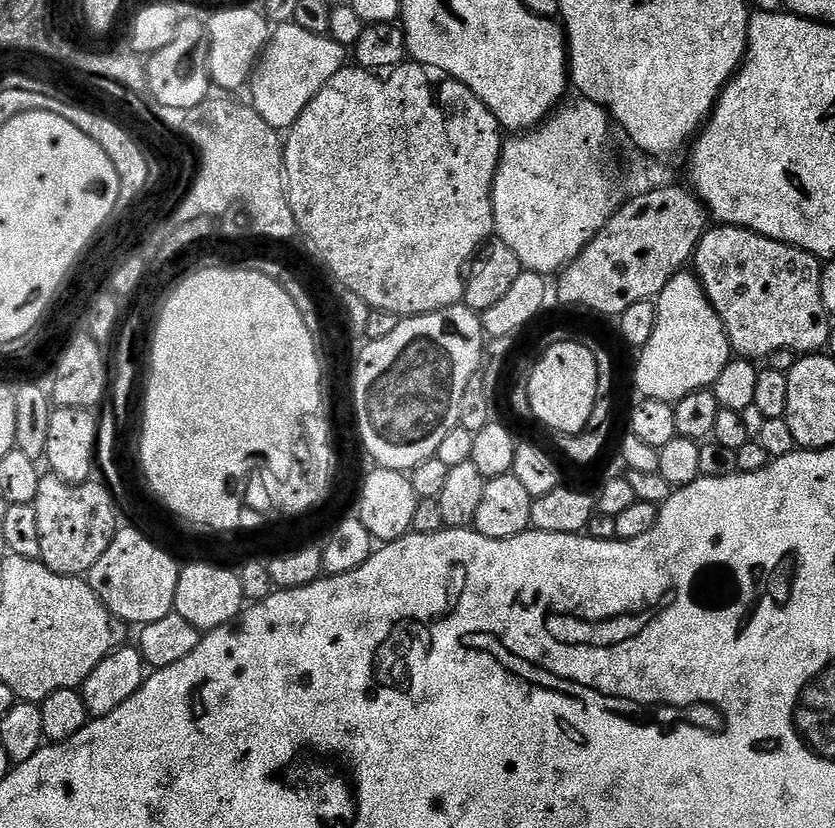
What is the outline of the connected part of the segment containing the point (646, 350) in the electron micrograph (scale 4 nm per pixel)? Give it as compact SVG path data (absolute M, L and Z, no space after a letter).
M681 270L666 282L666 286L656 297L656 321L654 322L654 334L650 334L650 342L646 342L644 348L639 349L636 360L636 388L641 397L650 400L661 400L670 405L686 398L686 394L694 394L711 389L715 384L718 374L733 359L732 344L728 340L726 330L722 326L722 318L714 310L706 290L700 285L700 279L688 270Z

